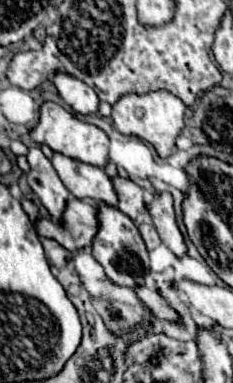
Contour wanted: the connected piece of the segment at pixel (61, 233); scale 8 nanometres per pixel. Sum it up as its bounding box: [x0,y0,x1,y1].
[38,198,98,250]

